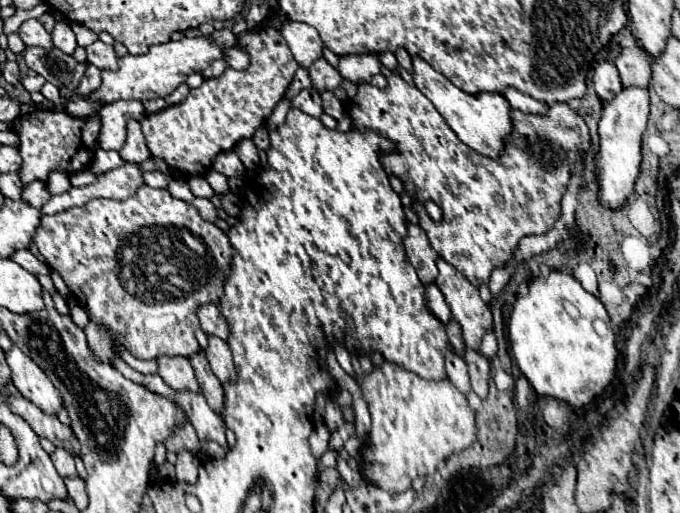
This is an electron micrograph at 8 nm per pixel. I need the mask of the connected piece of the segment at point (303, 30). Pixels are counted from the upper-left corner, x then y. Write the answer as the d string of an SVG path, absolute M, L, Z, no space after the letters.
M285 19L281 23L281 35L287 41L299 67L309 67L323 55L323 41L319 33L307 23Z

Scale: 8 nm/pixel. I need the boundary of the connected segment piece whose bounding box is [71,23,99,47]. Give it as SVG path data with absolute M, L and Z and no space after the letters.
M71 23L71 29L73 29L75 35L77 35L77 43L79 43L79 47L89 47L91 43L95 43L95 41L99 39L91 29L87 29L87 27L83 27L83 25Z

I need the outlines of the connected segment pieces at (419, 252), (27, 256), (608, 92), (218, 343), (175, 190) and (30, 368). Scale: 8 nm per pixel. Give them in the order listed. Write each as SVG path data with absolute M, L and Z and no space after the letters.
M407 223L407 235L403 239L403 247L405 247L405 255L407 261L413 265L413 269L419 275L419 281L423 285L429 285L435 281L437 277L437 251L431 247L427 233L413 223Z
M25 249L25 251L15 251L13 255L11 255L11 259L13 261L17 261L21 267L25 267L27 271L31 271L33 275L49 275L49 271L51 271L51 267L47 265L47 263L43 263L39 257L35 257L29 249Z
M609 61L597 63L595 73L593 73L593 85L595 85L595 93L605 103L609 103L611 99L615 99L615 95L623 89L619 73L617 73L617 67L613 63L609 63Z
M211 335L209 347L205 349L205 353L207 353L207 361L219 381L235 381L237 371L235 371L235 363L231 357L231 349L223 339Z
M171 181L171 185L169 185L169 191L173 193L173 197L177 197L177 199L183 199L183 201L187 201L187 203L191 203L191 199L195 199L195 197L193 197L193 193L189 191L187 183L181 183L181 181Z
M11 347L11 351L7 353L7 363L13 371L11 379L25 399L35 403L45 413L57 413L63 407L63 399L51 379L19 347Z

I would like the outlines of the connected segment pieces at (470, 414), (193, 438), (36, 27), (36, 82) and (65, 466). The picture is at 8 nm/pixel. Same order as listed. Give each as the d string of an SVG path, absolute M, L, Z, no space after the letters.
M385 361L363 379L361 391L371 413L371 431L363 447L361 473L389 493L407 491L419 475L423 459L431 455L449 457L475 441L475 411L449 379L429 381L397 363Z
M185 423L179 429L175 429L173 435L165 441L165 447L167 447L167 451L173 451L173 453L191 451L197 457L201 453L201 441L197 439L197 433L195 433L193 425L189 425L189 423Z
M31 19L21 25L19 35L27 47L43 47L43 49L53 49L51 35L43 29L43 25L37 19Z
M35 75L35 77L23 77L21 79L21 83L23 83L23 87L29 91L29 93L35 93L35 91L41 91L41 87L45 85L45 79L41 77L41 75Z
M55 449L51 453L51 461L53 461L53 465L55 465L55 469L57 469L57 473L61 477L75 477L77 475L75 461L73 461L73 457L65 449Z

